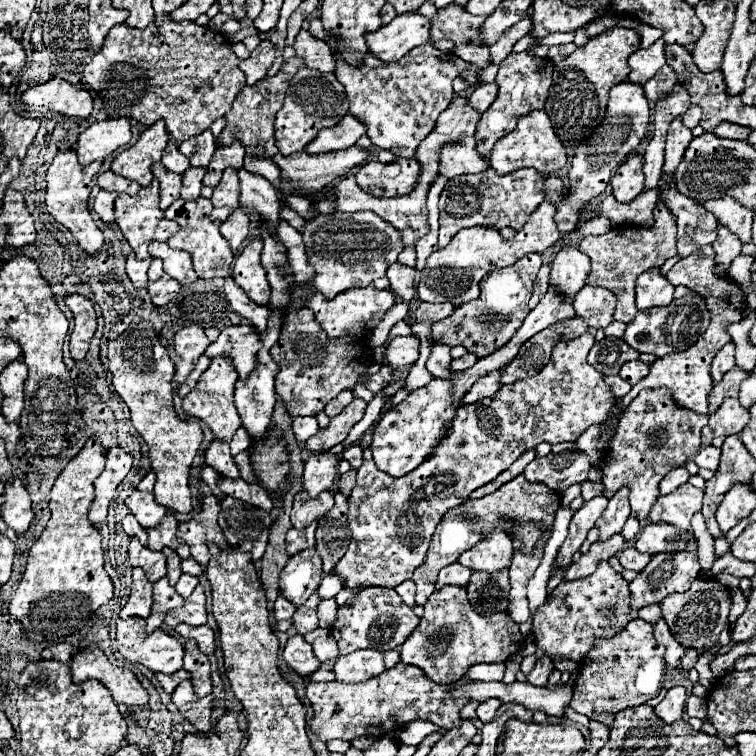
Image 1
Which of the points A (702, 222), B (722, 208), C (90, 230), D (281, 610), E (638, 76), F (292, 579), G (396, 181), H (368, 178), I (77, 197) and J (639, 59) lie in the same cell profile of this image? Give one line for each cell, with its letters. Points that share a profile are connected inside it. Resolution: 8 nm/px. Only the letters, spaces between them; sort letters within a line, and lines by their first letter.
A
B
C I
D
E J
F
G H

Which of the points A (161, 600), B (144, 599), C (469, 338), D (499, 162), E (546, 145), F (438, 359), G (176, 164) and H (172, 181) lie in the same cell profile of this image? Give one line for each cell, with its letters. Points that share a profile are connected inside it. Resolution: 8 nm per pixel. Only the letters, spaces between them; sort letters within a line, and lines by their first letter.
A
B
C
D E
F
G
H

